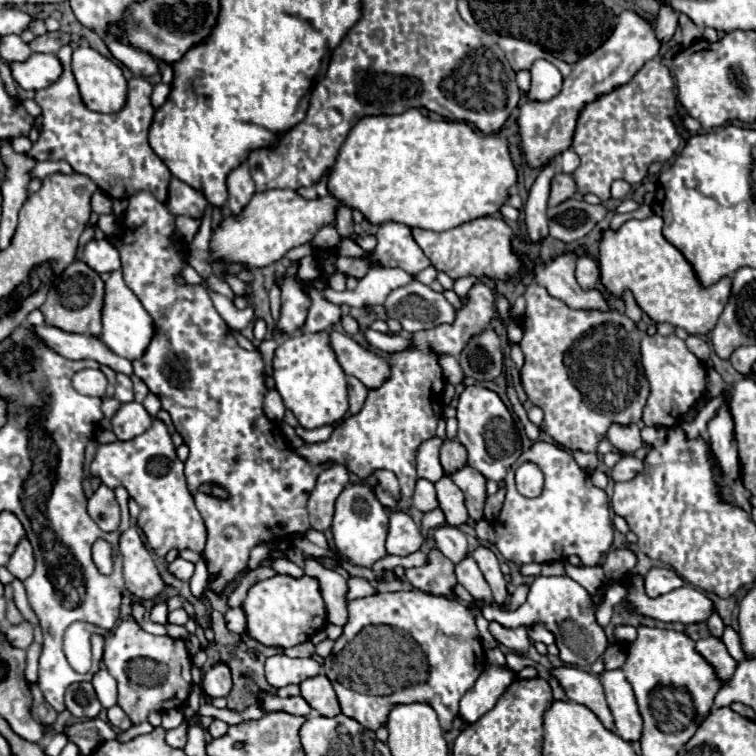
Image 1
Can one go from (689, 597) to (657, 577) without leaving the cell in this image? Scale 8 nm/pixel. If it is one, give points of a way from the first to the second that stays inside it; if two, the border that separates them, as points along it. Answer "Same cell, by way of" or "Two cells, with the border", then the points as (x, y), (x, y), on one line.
Two cells, with the border (643, 577), (643, 589), (646, 591), (647, 597), (650, 598), (662, 597), (664, 594), (685, 585)

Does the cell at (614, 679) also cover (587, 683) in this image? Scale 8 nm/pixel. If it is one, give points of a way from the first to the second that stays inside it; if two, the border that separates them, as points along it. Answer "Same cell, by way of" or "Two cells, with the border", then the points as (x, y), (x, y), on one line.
Two cells, with the border (599, 675), (608, 706), (615, 720), (617, 733)

